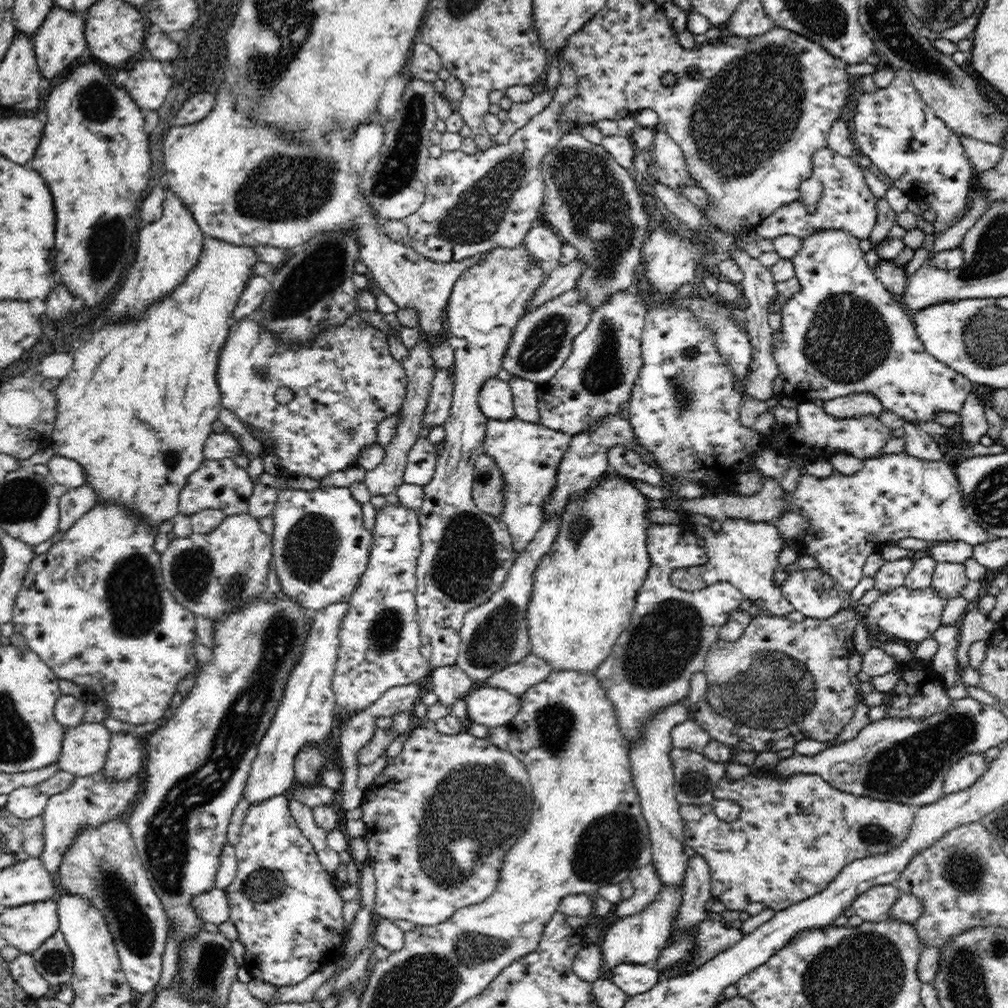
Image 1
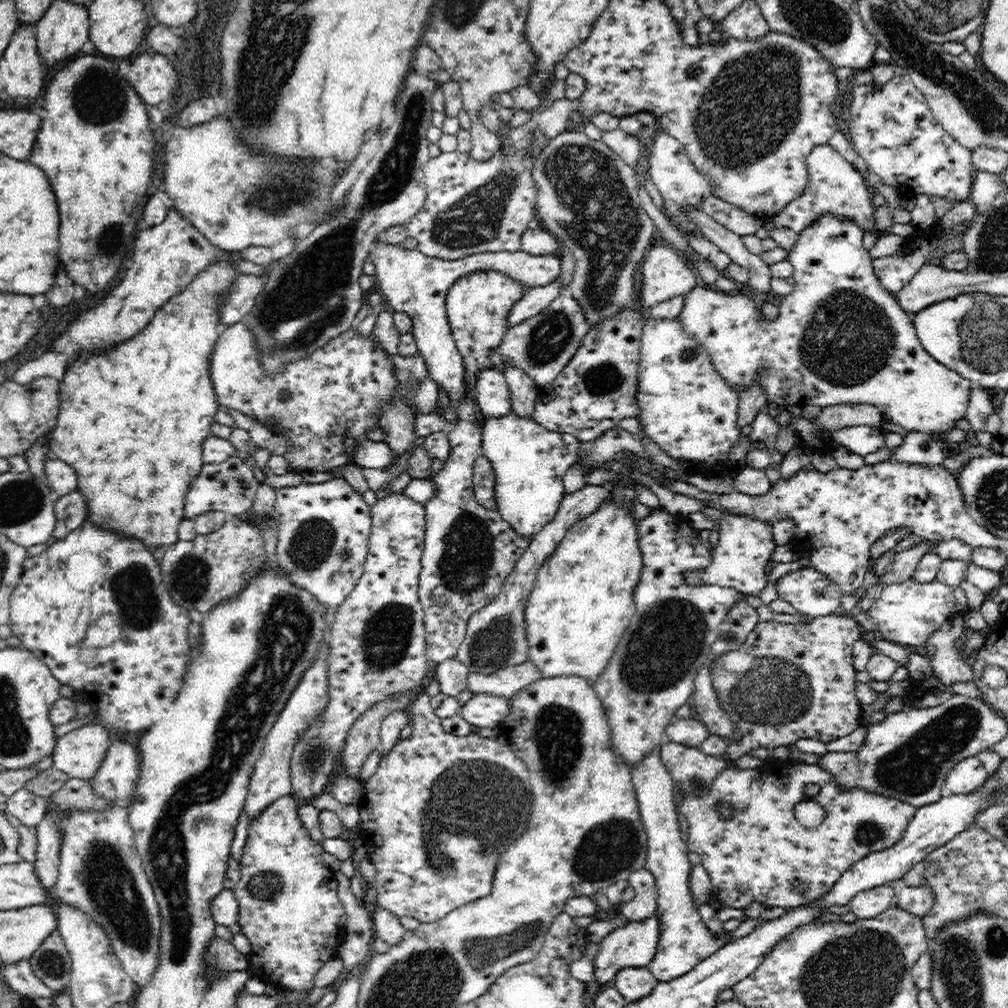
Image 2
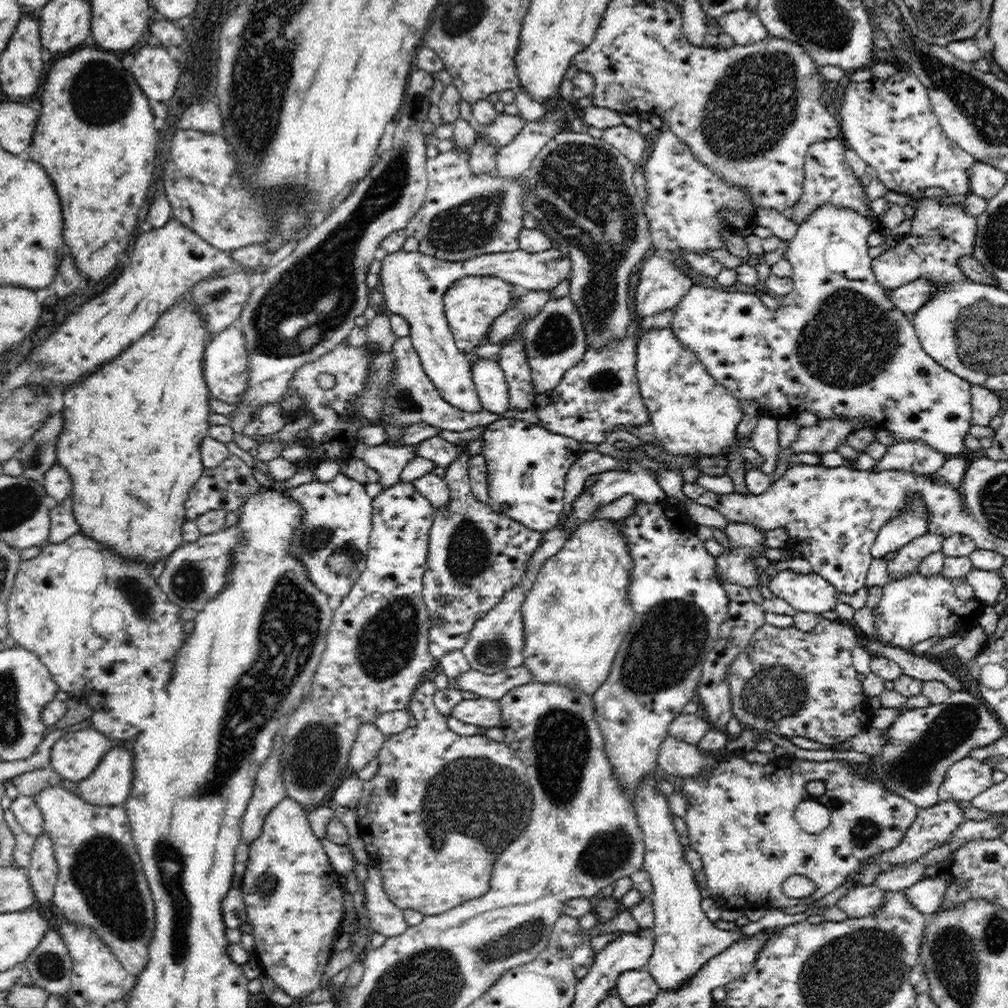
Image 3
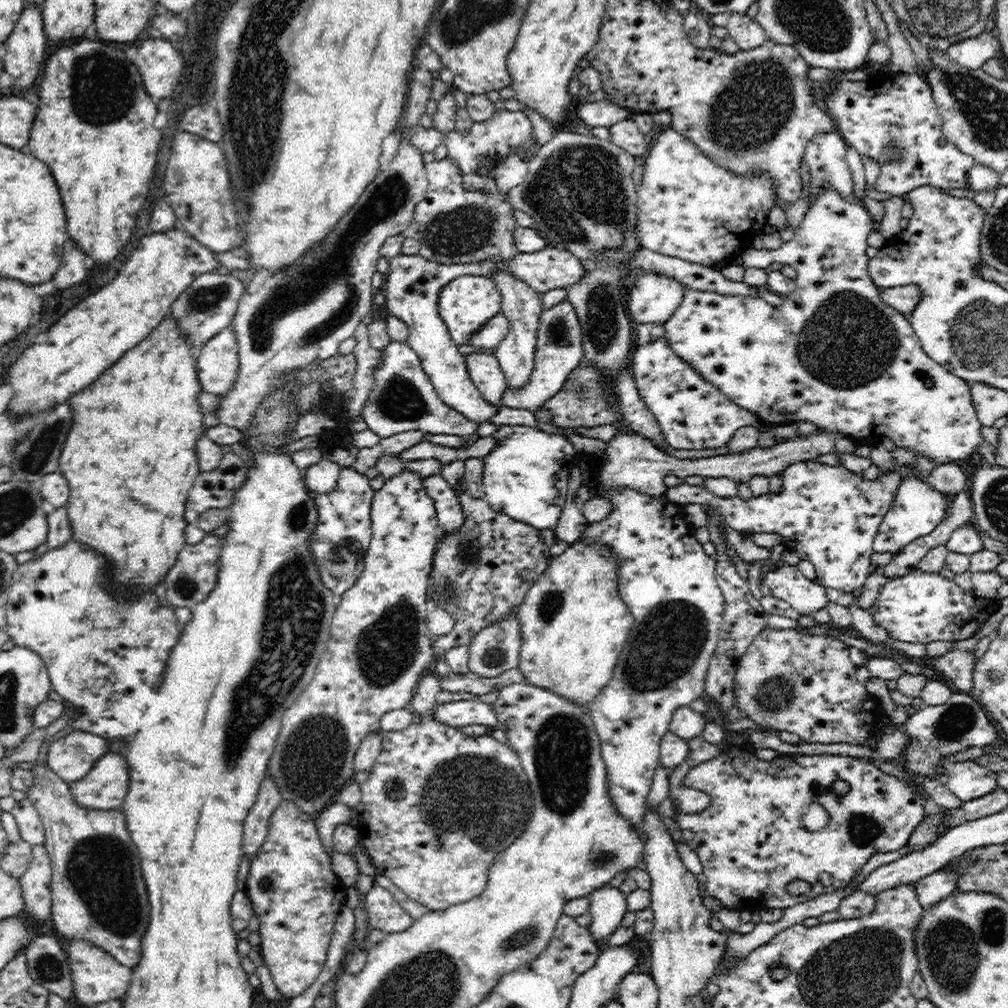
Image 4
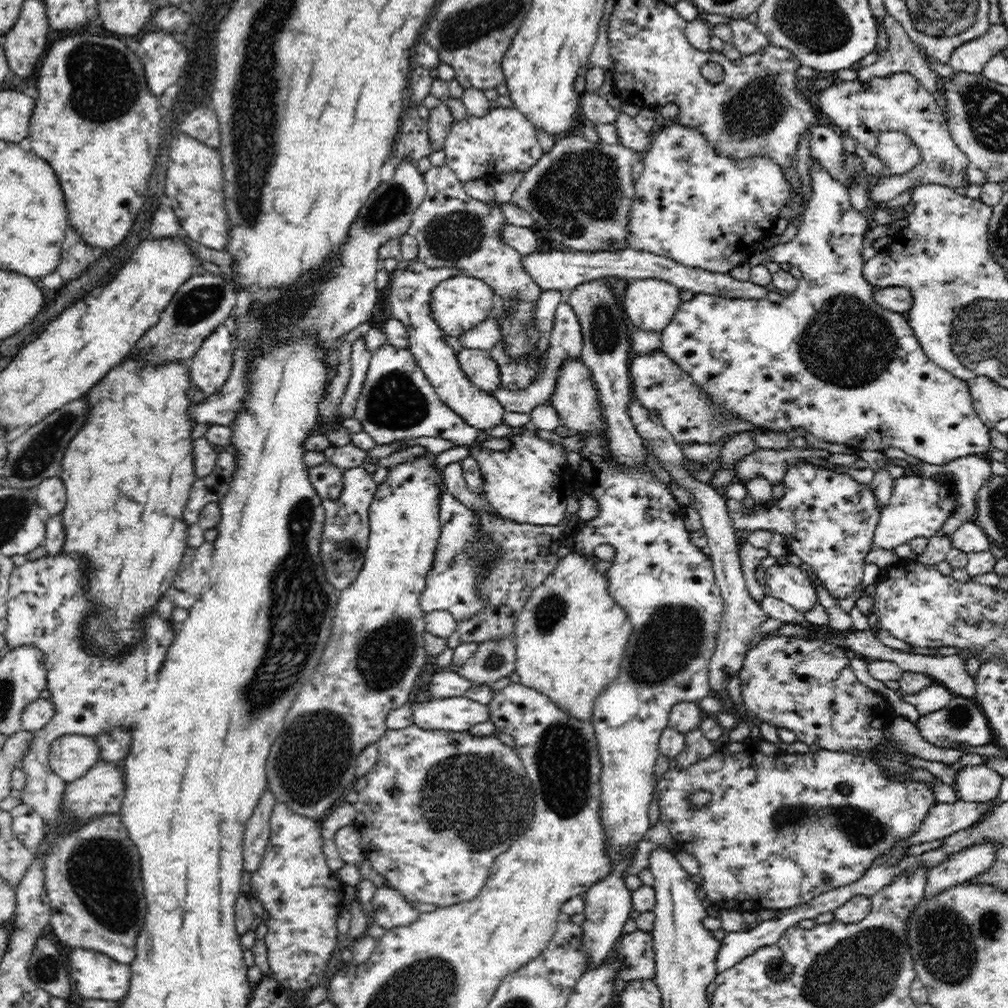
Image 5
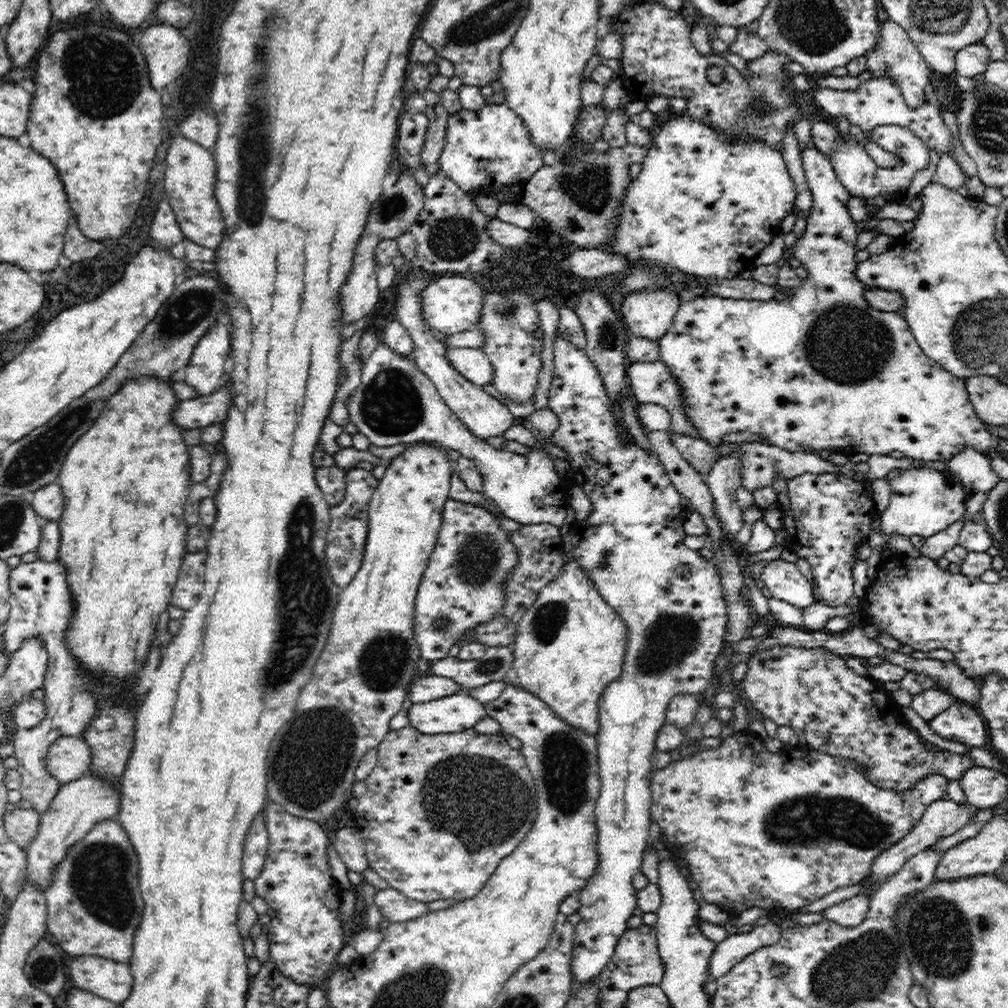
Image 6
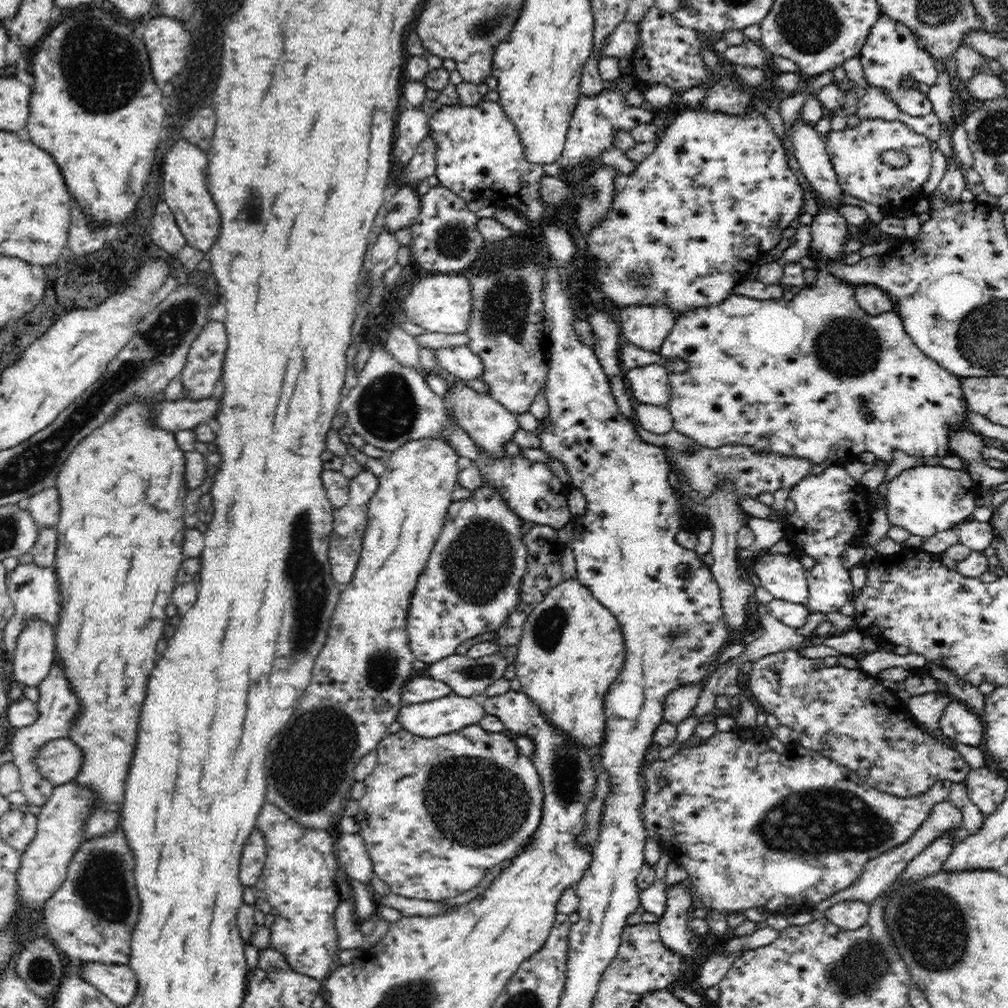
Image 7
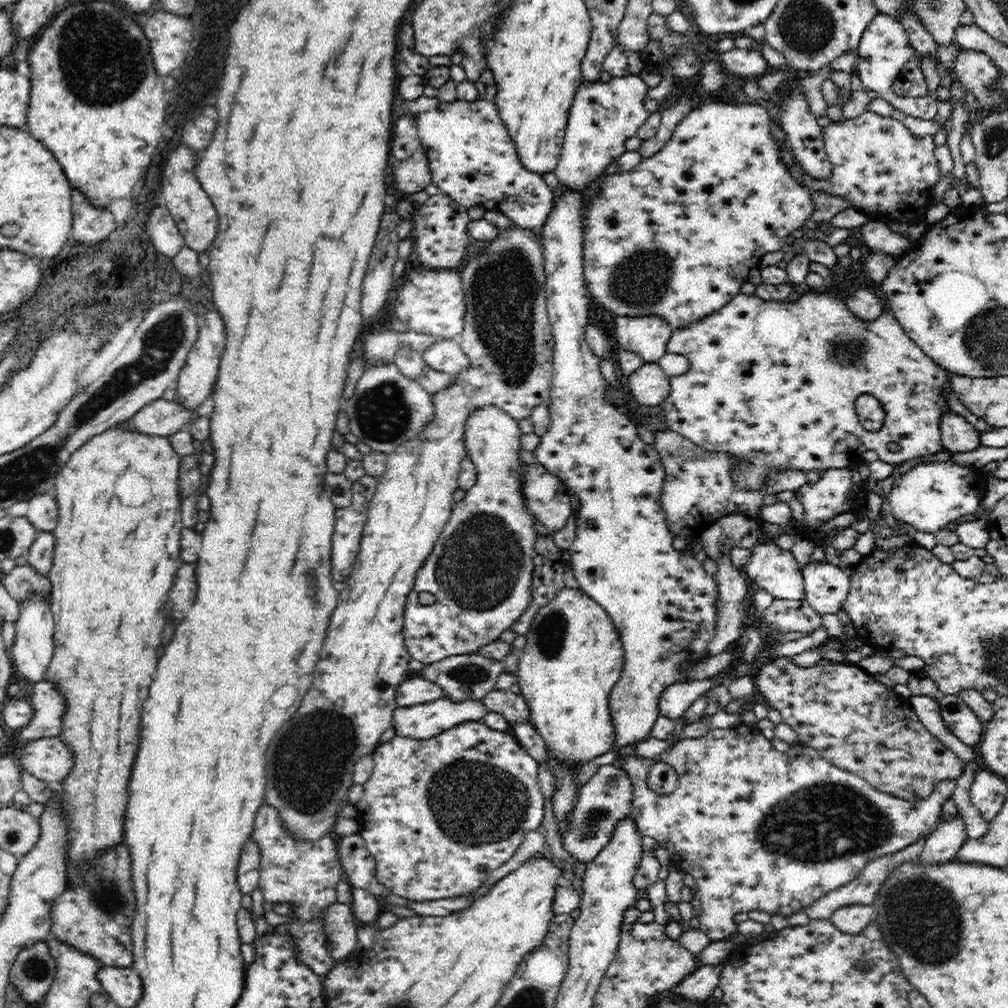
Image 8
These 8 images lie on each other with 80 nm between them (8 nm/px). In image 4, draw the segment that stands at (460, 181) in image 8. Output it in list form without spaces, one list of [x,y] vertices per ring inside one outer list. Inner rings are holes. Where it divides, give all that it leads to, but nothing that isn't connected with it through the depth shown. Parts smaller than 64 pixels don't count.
[[[498,109],[488,120],[473,122],[468,132],[452,130],[445,134],[443,145],[447,149],[448,157],[454,160],[461,175],[478,174],[482,162],[490,162],[498,166],[502,160],[510,156],[527,156],[527,162],[536,158],[538,144],[533,136],[533,124],[523,111],[508,111]]]

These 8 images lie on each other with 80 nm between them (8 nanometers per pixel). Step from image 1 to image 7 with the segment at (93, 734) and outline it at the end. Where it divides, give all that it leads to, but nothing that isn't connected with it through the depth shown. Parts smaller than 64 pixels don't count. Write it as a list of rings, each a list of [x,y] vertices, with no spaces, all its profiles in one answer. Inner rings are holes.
[[[68,737],[44,742],[36,754],[37,772],[55,786],[70,783],[84,763],[82,751]]]

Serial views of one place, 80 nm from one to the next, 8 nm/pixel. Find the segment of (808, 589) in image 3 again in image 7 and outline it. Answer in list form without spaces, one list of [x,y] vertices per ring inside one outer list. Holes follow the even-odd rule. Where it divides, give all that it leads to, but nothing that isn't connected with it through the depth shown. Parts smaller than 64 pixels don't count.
[[[764,550],[754,556],[753,574],[775,599],[807,604],[808,583],[798,558]]]

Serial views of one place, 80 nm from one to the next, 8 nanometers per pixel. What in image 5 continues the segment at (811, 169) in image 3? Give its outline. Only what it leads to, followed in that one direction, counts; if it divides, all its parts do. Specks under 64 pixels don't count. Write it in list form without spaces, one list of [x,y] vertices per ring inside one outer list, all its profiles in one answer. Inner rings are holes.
[[[814,124],[810,128],[812,134],[811,156],[820,161],[824,168],[834,179],[845,184],[845,148],[843,147],[840,134],[830,127],[821,124]]]

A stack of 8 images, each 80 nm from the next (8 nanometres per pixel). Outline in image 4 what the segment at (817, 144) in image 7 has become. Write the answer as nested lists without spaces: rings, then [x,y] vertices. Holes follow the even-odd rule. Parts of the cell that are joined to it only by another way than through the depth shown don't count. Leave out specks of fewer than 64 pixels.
[[[823,185],[821,192],[813,198],[810,208],[800,226],[795,230],[792,240],[783,242],[779,248],[772,250],[749,247],[743,251],[741,256],[743,264],[747,267],[765,268],[773,262],[780,262],[797,270],[796,290],[783,296],[780,306],[775,308],[760,298],[732,298],[730,295],[720,295],[714,292],[686,290],[680,306],[664,324],[664,339],[666,339],[668,347],[680,359],[684,359],[704,381],[714,385],[716,389],[722,392],[724,398],[732,401],[740,409],[754,413],[762,424],[777,426],[806,421],[806,423],[816,427],[815,431],[826,431],[826,433],[840,435],[840,437],[850,439],[857,446],[868,445],[870,447],[877,443],[882,444],[884,439],[888,439],[894,442],[896,446],[914,451],[916,455],[930,461],[936,461],[937,464],[964,461],[974,452],[978,452],[980,446],[986,445],[981,431],[983,427],[978,421],[976,409],[972,402],[970,383],[958,378],[954,373],[948,372],[942,365],[934,362],[923,349],[908,315],[903,315],[880,299],[881,290],[870,279],[867,267],[869,258],[866,256],[866,248],[868,248],[866,240],[868,240],[868,234],[873,231],[874,223],[864,205],[859,205],[850,199],[846,200],[832,187]]]

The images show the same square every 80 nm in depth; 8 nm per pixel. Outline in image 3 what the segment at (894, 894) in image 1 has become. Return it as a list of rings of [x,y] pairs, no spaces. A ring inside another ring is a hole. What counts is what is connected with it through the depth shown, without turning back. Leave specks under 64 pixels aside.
[[[870,885],[859,886],[848,891],[838,900],[837,906],[846,913],[848,919],[853,919],[876,913],[884,902],[884,891],[876,885]]]

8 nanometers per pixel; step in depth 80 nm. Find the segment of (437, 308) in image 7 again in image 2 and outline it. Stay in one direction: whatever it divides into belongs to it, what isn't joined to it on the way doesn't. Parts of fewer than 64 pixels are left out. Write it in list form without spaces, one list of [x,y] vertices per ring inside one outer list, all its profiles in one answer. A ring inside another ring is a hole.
[[[476,271],[467,275],[452,286],[446,296],[445,307],[455,345],[464,361],[465,379],[471,392],[475,392],[474,382],[478,372],[491,366],[488,350],[500,346],[502,336],[507,331],[508,312],[529,288],[496,271]]]

